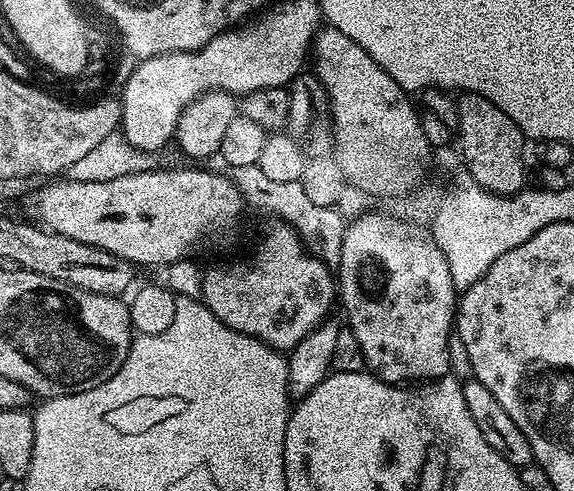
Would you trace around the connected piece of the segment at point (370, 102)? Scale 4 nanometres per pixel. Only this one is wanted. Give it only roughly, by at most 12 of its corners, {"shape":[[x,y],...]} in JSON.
{"shape":[[346,33],[314,35],[332,142],[377,201],[430,171],[421,112]]}

